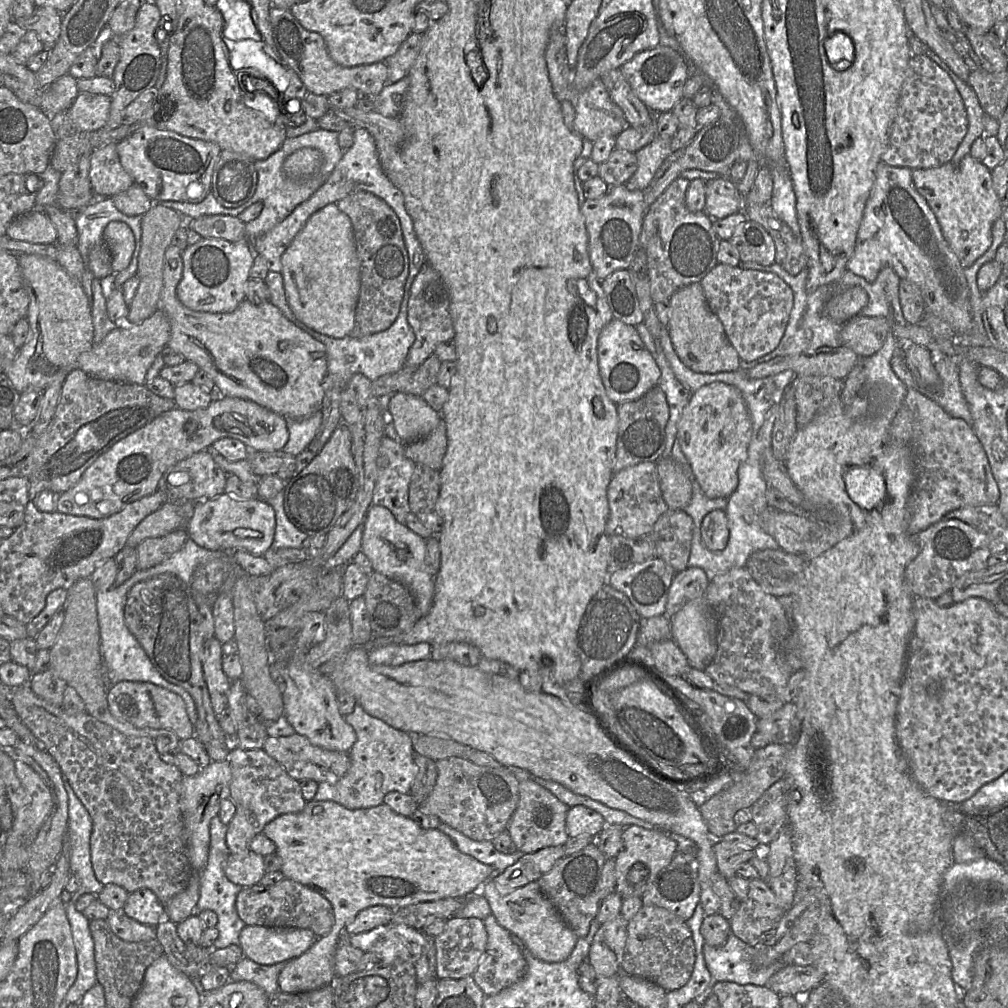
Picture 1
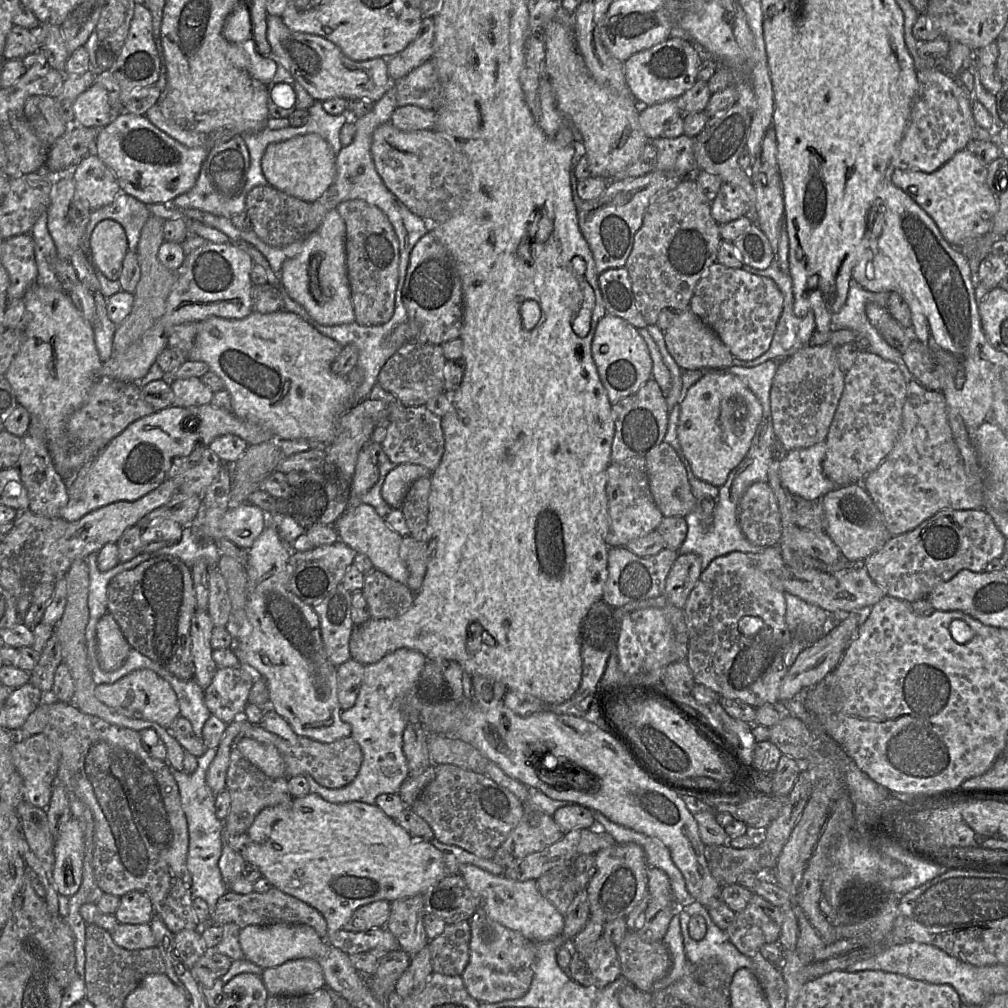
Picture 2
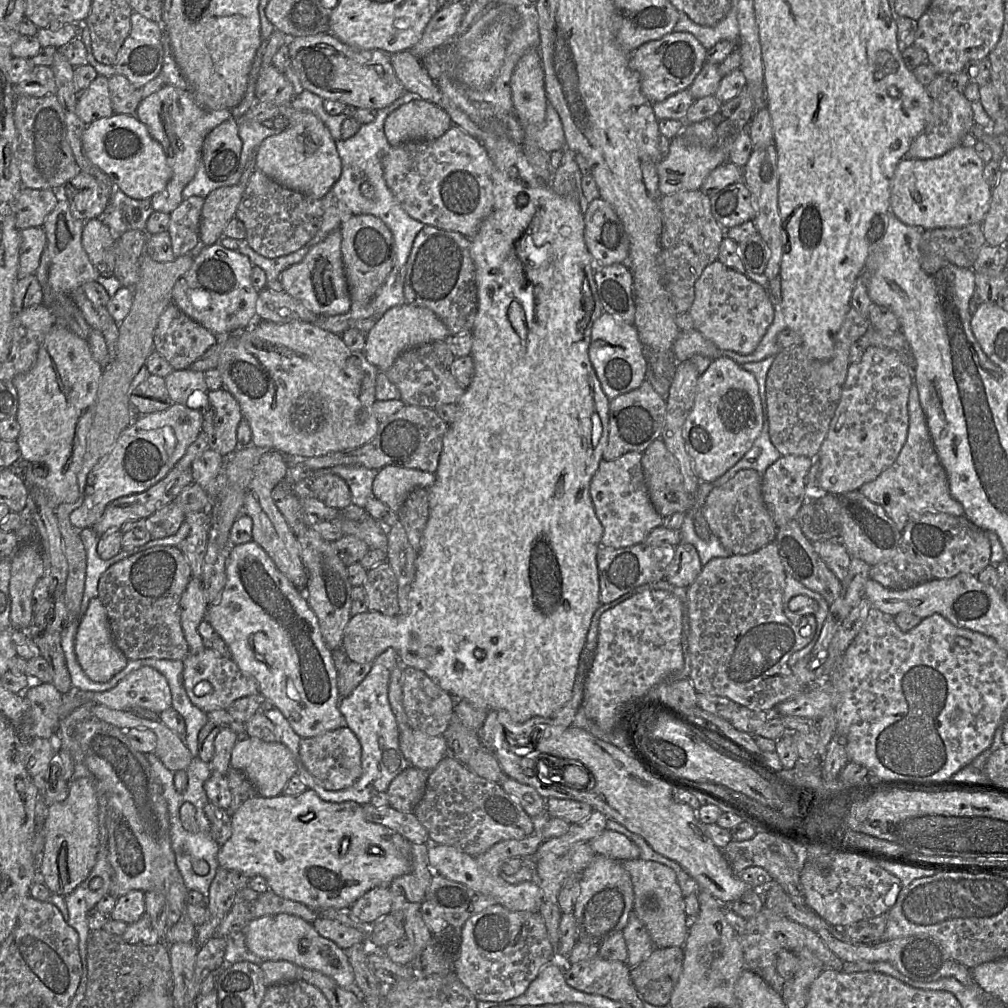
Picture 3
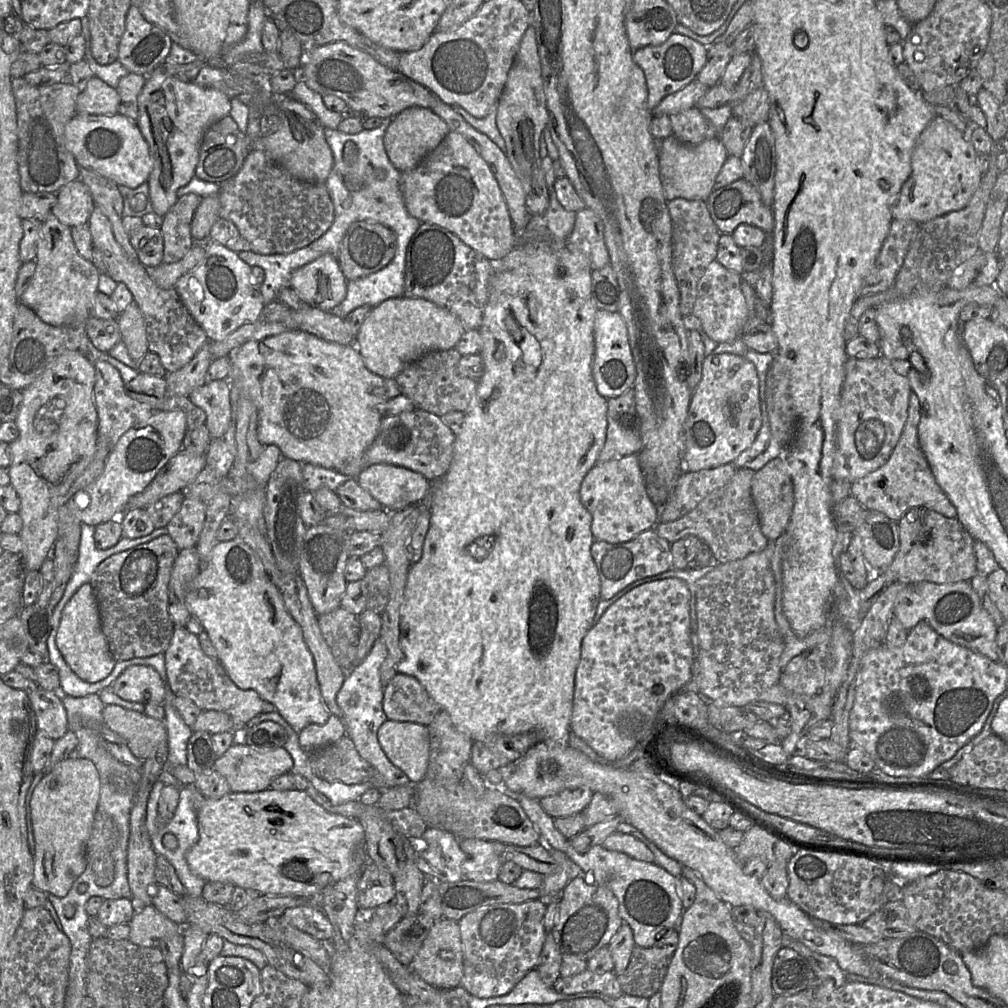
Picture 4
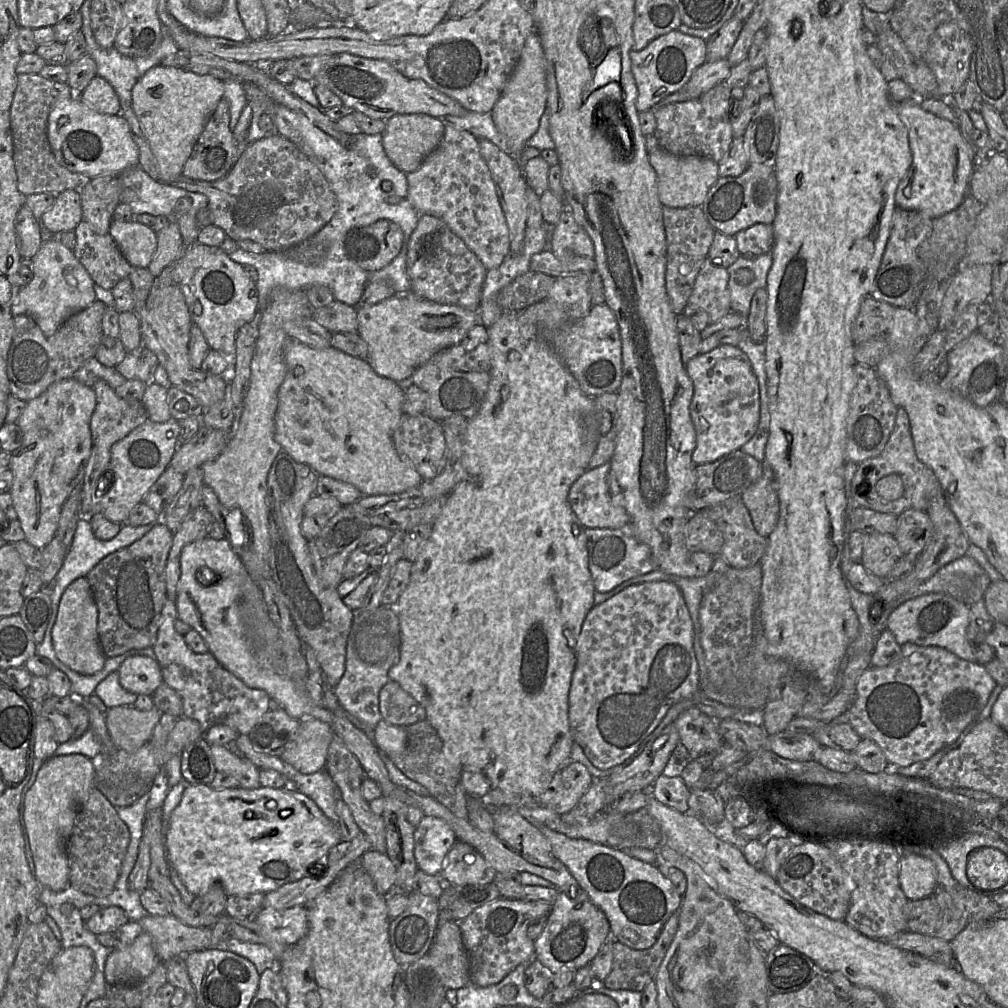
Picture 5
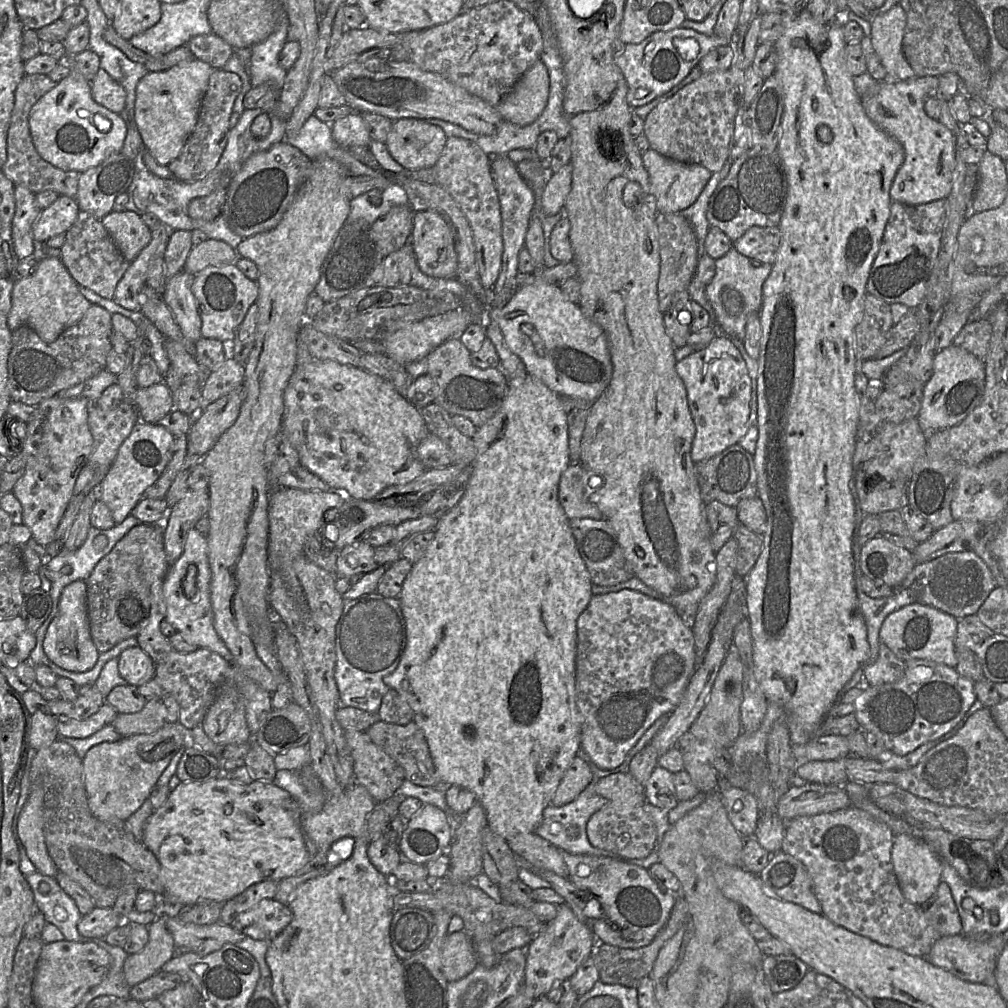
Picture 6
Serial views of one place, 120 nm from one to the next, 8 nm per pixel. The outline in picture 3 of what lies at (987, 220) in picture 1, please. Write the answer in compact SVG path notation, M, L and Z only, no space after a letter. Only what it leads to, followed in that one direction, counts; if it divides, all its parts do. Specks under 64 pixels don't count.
M964 143L937 158L905 157L895 169L891 211L903 223L925 230L982 224L990 207L992 193L985 180L984 165L975 148Z

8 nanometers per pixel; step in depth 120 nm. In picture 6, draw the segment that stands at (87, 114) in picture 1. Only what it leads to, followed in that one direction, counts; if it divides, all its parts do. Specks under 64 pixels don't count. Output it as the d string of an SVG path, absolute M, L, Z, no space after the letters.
M99 68L91 81L91 94L96 103L114 113L121 113L125 107L126 92L124 88L102 68Z

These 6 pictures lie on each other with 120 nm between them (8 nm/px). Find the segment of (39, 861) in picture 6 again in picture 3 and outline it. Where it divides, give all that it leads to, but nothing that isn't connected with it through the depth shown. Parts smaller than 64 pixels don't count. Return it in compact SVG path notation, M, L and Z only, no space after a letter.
M72 777L67 797L47 806L42 820L45 843L38 879L51 894L68 895L87 878L95 865L99 849L97 800L94 777Z

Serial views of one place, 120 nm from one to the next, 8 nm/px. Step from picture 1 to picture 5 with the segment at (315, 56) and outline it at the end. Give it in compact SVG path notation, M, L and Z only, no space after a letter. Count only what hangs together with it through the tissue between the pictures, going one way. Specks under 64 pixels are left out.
M341 53L332 56L326 63L323 65L321 70L318 72L318 74L313 79L312 83L321 84L329 88L333 93L335 93L341 100L344 106L351 108L352 110L356 110L357 112L363 113L367 115L368 117L374 118L374 119L382 119L385 121L388 121L391 117L398 115L398 114L427 114L436 118L444 118L447 116L463 116L467 112L473 112L468 111L466 108L464 108L460 103L458 103L456 100L452 99L451 97L447 96L446 94L432 88L428 84L426 84L423 80L418 79L409 79L405 76L403 76L399 71L397 71L393 66L391 66L388 62L384 60L379 59L366 59L360 56L348 54L348 53Z

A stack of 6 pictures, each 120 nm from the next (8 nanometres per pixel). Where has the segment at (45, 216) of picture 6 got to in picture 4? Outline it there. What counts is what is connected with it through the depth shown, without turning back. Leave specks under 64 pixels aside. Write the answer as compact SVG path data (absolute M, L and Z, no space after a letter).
M77 179L57 192L51 213L62 224L72 228L87 225L94 208L95 203L88 186Z

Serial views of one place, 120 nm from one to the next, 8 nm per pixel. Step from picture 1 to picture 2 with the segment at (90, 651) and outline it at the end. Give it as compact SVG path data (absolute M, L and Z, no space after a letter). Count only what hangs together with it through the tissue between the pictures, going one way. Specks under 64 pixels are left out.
M76 559L72 562L66 573L67 580L67 601L62 618L55 626L55 634L61 645L62 662L68 667L74 682L74 704L81 712L102 718L106 722L120 727L129 728L134 731L142 729L155 730L163 740L167 750L167 762L170 768L178 771L183 770L185 750L169 731L156 722L133 719L123 716L111 710L107 705L99 701L94 695L96 684L93 681L92 672L89 668L86 646L86 627L89 622L88 594L90 586L89 567L85 559Z

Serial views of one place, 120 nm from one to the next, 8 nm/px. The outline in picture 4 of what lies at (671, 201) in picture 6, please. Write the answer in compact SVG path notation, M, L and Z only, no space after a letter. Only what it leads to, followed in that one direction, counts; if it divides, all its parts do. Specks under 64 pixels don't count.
M672 134L663 140L658 152L660 181L667 201L675 198L707 200L714 190L715 179L726 161L728 152L720 138L697 145L682 143Z

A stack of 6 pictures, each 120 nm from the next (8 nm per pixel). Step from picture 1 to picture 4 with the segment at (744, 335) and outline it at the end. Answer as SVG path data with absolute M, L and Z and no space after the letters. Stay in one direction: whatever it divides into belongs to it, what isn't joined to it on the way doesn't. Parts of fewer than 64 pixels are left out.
M715 259L708 265L698 283L698 293L692 314L702 323L702 335L717 343L740 338L748 318L748 308L741 289L741 274L729 270Z

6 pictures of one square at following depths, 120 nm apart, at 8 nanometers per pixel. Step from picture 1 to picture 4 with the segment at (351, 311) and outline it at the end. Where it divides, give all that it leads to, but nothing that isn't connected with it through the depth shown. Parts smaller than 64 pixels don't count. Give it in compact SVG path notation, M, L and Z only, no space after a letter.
M327 253L296 269L290 288L308 305L334 311L346 297L347 282L337 258Z

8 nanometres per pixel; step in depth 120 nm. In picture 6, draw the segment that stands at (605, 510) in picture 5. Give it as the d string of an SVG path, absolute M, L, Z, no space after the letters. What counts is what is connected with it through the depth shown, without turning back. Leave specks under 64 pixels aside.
M570 464L562 473L558 486L558 499L569 519L602 519L596 505L584 498L583 469L580 464Z

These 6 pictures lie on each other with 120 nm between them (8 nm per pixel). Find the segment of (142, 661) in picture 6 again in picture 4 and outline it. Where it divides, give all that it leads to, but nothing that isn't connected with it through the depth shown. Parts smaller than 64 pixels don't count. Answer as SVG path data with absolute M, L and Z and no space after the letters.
M145 665L126 668L110 686L120 698L142 704L163 704L167 690L160 674Z

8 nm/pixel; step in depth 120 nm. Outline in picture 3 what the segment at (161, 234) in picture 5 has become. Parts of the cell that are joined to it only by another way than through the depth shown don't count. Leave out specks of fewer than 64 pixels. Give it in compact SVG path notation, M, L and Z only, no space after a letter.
M193 196L184 199L180 205L170 213L167 233L170 236L173 253L176 258L189 255L190 251L200 241L199 224L204 199Z

